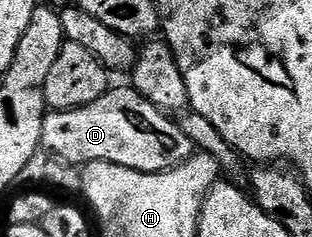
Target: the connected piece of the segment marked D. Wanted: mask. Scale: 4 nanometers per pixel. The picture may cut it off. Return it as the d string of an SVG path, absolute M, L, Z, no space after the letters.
M128 85L112 87L87 106L46 113L41 145L67 164L84 166L91 161L107 161L139 173L166 172L195 154L193 143L176 121Z

